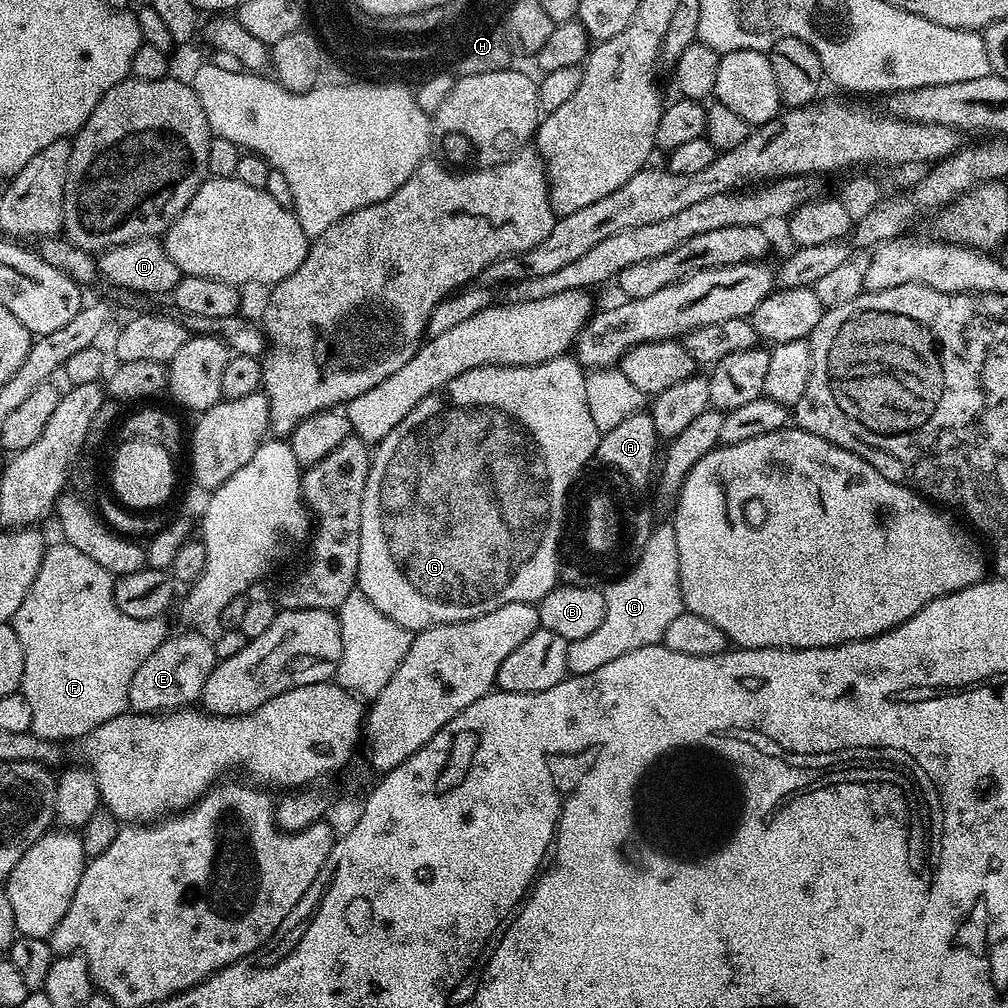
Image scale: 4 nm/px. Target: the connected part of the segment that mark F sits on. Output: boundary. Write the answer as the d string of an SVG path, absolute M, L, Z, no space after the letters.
M57 542L45 551L42 566L38 566L38 574L26 598L22 598L22 606L18 606L14 627L18 642L22 642L24 659L20 691L26 702L30 702L30 710L34 710L31 733L39 740L76 742L102 726L102 722L110 722L110 718L129 711L130 678L134 678L134 670L138 670L170 635L164 616L139 620L122 614L114 602L115 585L114 577L102 570L98 562L86 558L82 550Z

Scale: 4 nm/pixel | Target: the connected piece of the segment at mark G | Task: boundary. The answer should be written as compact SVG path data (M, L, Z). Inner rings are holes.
M572 354L556 356L553 360L548 360L544 364L487 364L486 366L478 366L474 370L466 370L462 374L458 374L458 378L454 378L437 392L432 392L426 398L422 398L422 402L418 402L418 406L414 406L414 410L410 410L410 414L406 414L406 418L402 418L402 422L398 422L398 426L394 426L394 430L390 430L390 434L386 434L386 438L378 441L370 456L366 490L362 498L362 526L360 527L360 553L358 554L356 583L360 593L375 608L382 610L382 614L386 614L386 618L398 622L398 626L409 630L433 628L439 624L461 624L463 620L478 618L482 614L490 614L494 610L498 610L498 606L506 606L506 602L518 602L519 600L527 604L538 602L550 589L557 587L558 560L553 558L552 552L555 549L561 549L562 544L556 535L559 534L564 520L566 521L566 511L560 505L560 495L566 492L568 481L578 479L582 473L580 471L587 466L588 459L591 461L595 457L596 447L602 435L594 426L594 418L590 418L590 410L586 407L585 375L585 369L581 368L580 364L576 361L575 355Z

